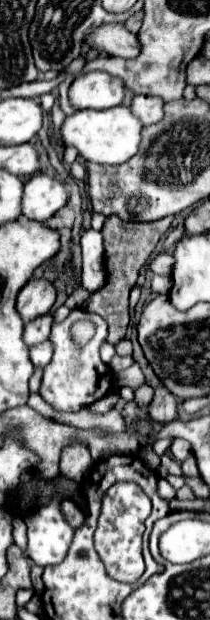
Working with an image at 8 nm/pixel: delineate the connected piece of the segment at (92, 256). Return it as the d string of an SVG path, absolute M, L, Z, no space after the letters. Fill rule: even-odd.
M86 230L82 234L82 286L94 294L102 290L106 284L106 272L104 272L104 240L102 234L96 230Z

